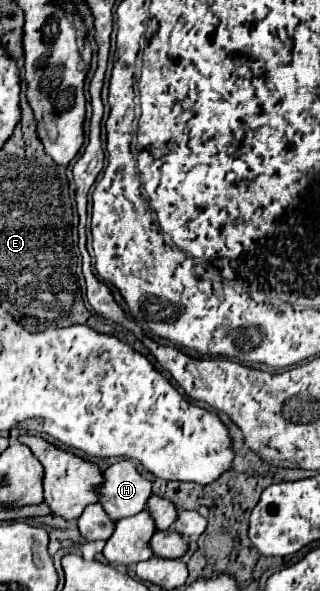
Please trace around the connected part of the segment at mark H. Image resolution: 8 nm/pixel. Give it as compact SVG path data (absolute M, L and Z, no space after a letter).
M120 460L104 472L106 482L100 486L100 504L112 520L134 516L146 510L152 494L152 482L146 480L132 460Z

